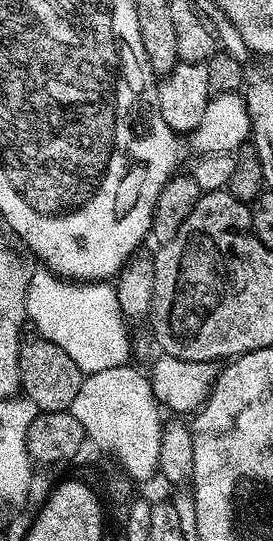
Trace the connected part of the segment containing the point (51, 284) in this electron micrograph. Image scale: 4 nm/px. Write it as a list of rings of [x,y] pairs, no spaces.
[[[48,269],[34,270],[25,290],[25,313],[28,322],[37,326],[36,334],[59,345],[85,375],[130,362],[126,324],[119,309],[117,292],[108,282],[70,281]]]

